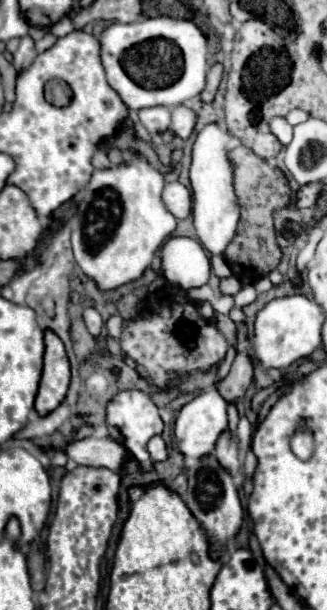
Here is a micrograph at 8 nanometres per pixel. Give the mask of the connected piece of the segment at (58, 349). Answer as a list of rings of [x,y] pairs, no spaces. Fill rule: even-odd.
[[[46,329],[44,341],[46,341],[44,371],[42,371],[40,389],[38,389],[36,407],[34,407],[38,415],[52,413],[64,401],[70,385],[70,363],[60,337],[50,329]]]

